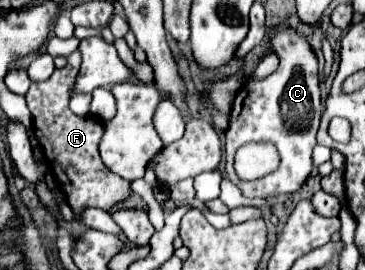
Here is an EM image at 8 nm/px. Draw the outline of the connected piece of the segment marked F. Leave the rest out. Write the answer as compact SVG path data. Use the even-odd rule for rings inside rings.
M75 50L67 58L67 66L55 70L53 76L45 82L31 84L29 92L25 94L27 106L33 114L35 136L39 146L45 152L45 158L57 178L59 188L63 190L67 204L75 210L77 218L83 208L101 208L111 210L119 200L125 200L131 194L129 182L121 180L121 176L113 174L99 156L99 140L101 140L101 122L95 116L77 116L69 110L69 92L75 84L75 76L79 72L81 54ZM65 176L69 182L65 182Z

